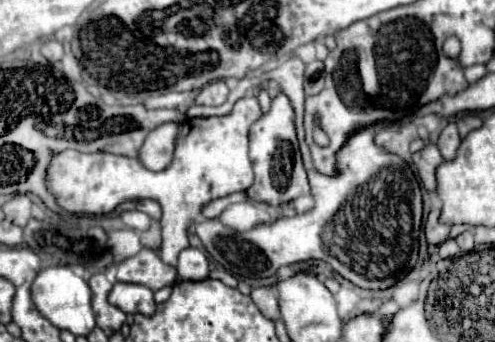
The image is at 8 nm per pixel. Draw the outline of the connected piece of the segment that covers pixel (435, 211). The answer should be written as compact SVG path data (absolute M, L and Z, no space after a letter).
M432 206L430 214L428 214L428 220L424 222L426 242L428 242L428 244L434 244L434 246L446 242L448 232L450 232L450 226L448 226L448 224L442 224L442 222L438 220L438 216L440 216L440 206Z

